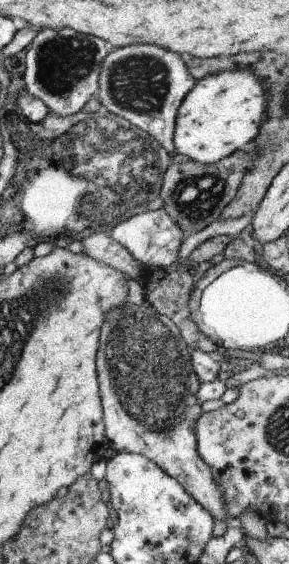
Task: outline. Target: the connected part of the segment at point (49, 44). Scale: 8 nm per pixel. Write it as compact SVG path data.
M38 30L29 43L23 58L25 70L22 74L24 88L29 96L41 100L49 113L55 116L73 116L81 111L85 102L95 97L101 60L107 56L109 44L87 34L63 30Z

